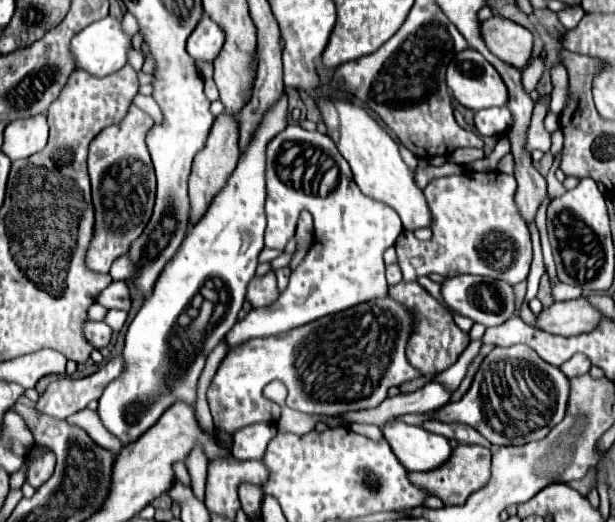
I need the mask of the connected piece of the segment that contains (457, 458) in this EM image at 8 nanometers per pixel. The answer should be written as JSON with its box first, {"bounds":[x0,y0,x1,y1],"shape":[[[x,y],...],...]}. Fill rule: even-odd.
{"bounds":[409,445,489,505],"shape":[[[457,445],[445,465],[425,473],[409,473],[409,481],[417,487],[421,485],[421,489],[425,489],[429,495],[439,497],[445,505],[463,505],[473,491],[481,489],[489,481],[489,461],[489,449],[481,445]]]}

